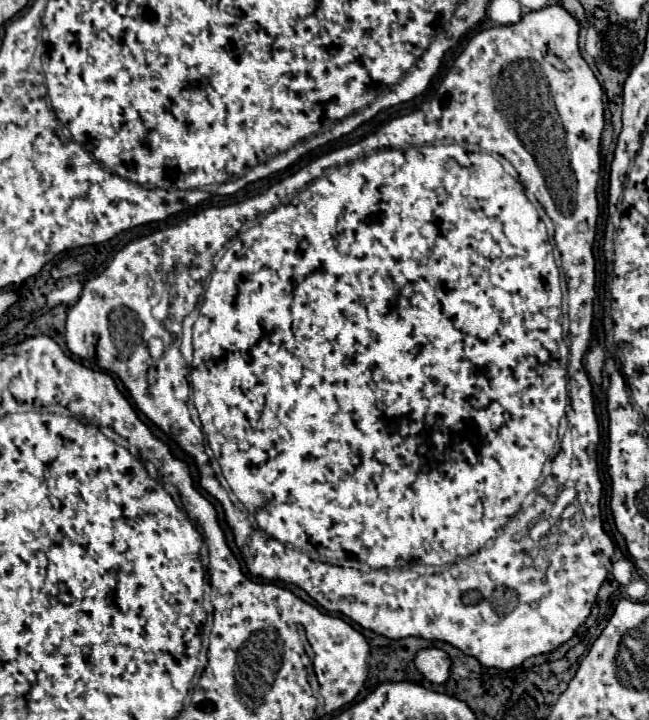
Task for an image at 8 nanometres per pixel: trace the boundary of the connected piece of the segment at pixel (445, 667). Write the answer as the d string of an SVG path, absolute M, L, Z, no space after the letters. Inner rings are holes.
M439 648L419 650L415 656L415 666L433 684L447 682L449 674L451 674L451 660L449 660L447 652L439 650Z

